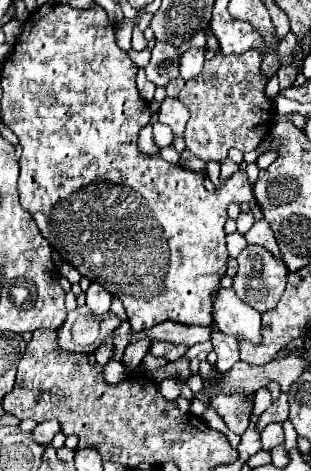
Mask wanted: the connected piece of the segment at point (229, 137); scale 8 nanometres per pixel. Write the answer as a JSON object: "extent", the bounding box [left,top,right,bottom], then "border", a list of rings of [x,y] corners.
{"extent":[179,49,275,161],"border":[[[259,49],[243,55],[217,55],[205,61],[199,77],[185,83],[179,101],[189,109],[191,117],[185,127],[187,151],[203,161],[223,161],[231,147],[239,151],[253,151],[271,131],[275,107],[265,95],[267,77],[261,73],[263,53]]]}

